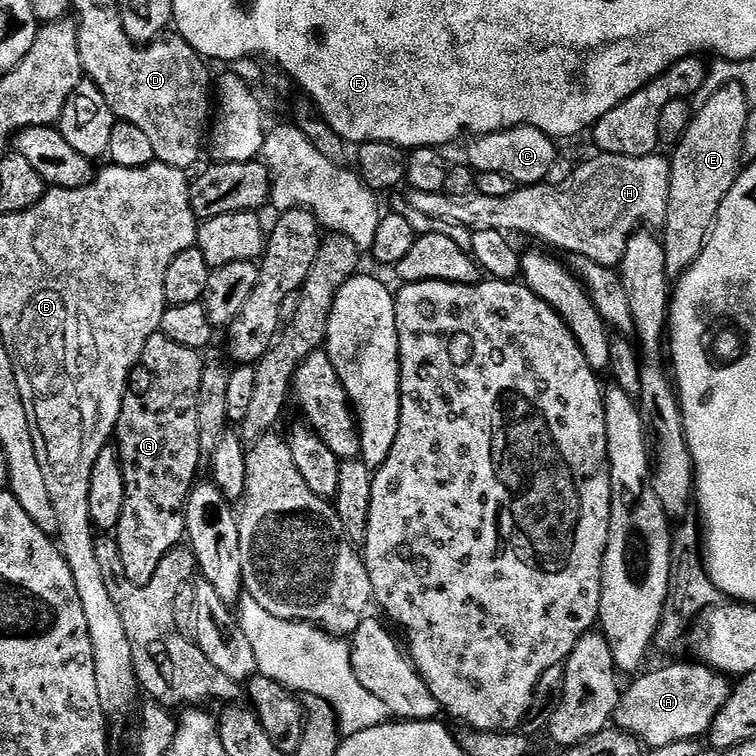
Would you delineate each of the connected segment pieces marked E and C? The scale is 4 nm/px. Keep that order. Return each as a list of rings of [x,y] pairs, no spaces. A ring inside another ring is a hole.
[[[737,83],[723,84],[706,103],[695,109],[686,134],[675,145],[673,152],[676,153],[671,153],[670,198],[662,225],[669,277],[683,277],[684,271],[706,251],[706,241],[715,229],[724,199],[732,195],[734,182],[742,171],[742,134],[746,134],[749,111],[746,90]]]
[[[523,124],[517,128],[507,128],[501,132],[491,132],[485,136],[472,136],[467,141],[468,157],[466,163],[473,172],[489,172],[510,174],[518,186],[543,184],[549,179],[552,167],[556,164],[557,141],[547,136],[542,130]]]

